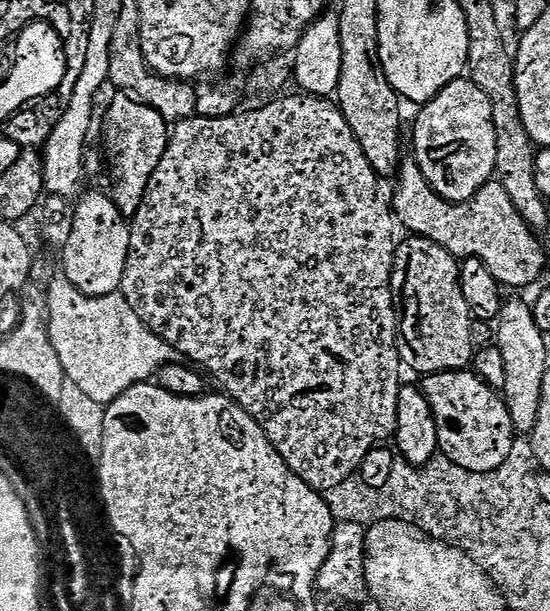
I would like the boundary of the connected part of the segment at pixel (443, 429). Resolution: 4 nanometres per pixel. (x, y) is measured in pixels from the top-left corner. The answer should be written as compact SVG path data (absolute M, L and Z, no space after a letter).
M471 369L424 374L422 380L422 393L439 426L439 453L458 468L466 468L475 474L488 474L492 470L501 469L510 448L518 442L503 397Z

